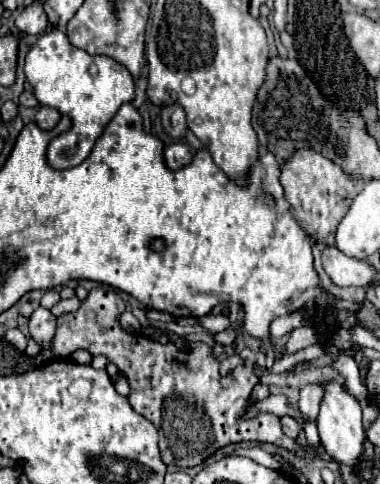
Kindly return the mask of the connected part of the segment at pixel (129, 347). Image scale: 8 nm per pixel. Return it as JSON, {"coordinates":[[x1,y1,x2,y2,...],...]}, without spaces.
{"coordinates":[[94,287,78,311,58,317,52,353,56,357,70,357,76,350,85,349,92,356,108,357,130,383,128,401,132,409,158,429,160,455,168,467,196,467,218,449,240,441,274,443,296,453,300,459,308,457,306,447,284,435,276,415,260,413,254,419,246,419,246,411,254,403,252,389,260,383,254,367,246,369,246,365,238,365,228,375,220,375,220,365,210,345,190,341,184,351,174,343,162,345,142,335,130,335,120,325,120,315,124,311,126,305,114,289]]}

